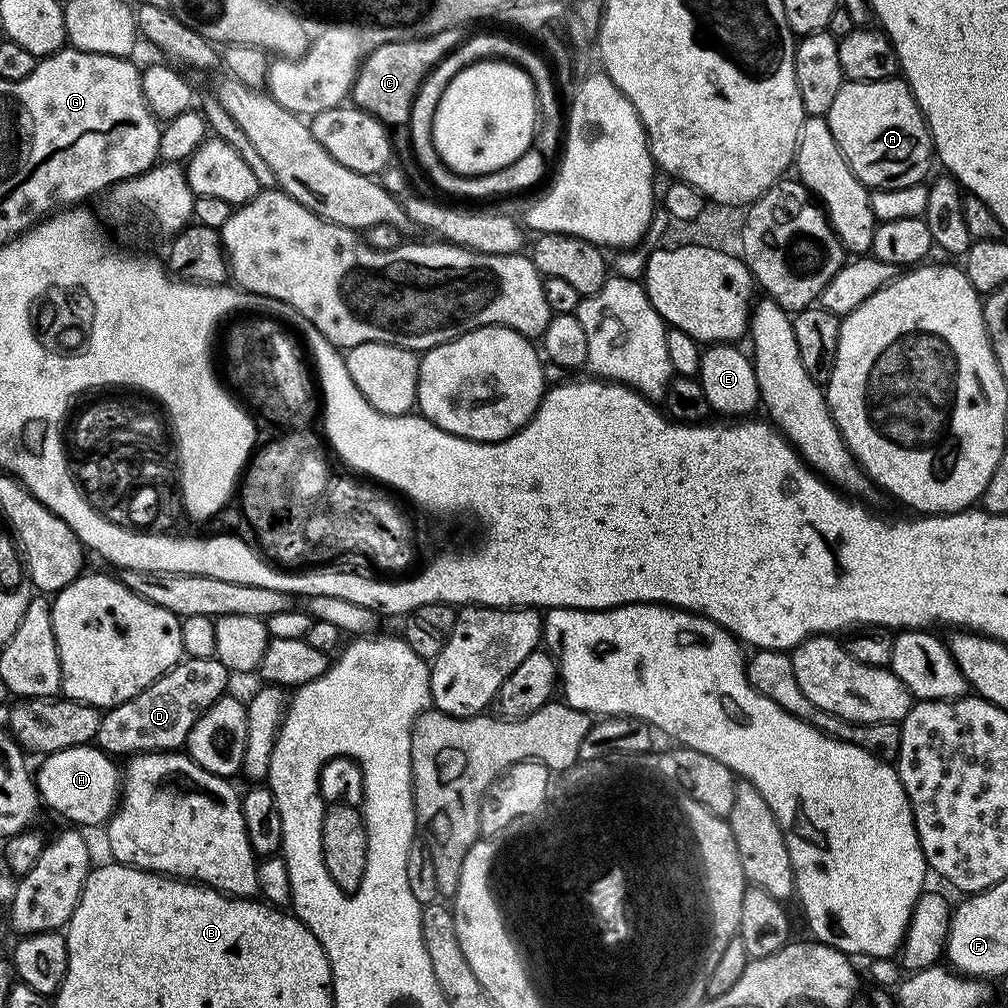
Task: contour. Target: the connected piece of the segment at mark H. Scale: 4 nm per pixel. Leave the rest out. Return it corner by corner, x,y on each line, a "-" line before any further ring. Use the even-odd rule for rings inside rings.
83,744
47,753
39,770
35,771
34,783
46,808
71,820
71,825
105,825
119,804
122,791
122,774
115,759
94,744
-
117,764
117,766
115,765

